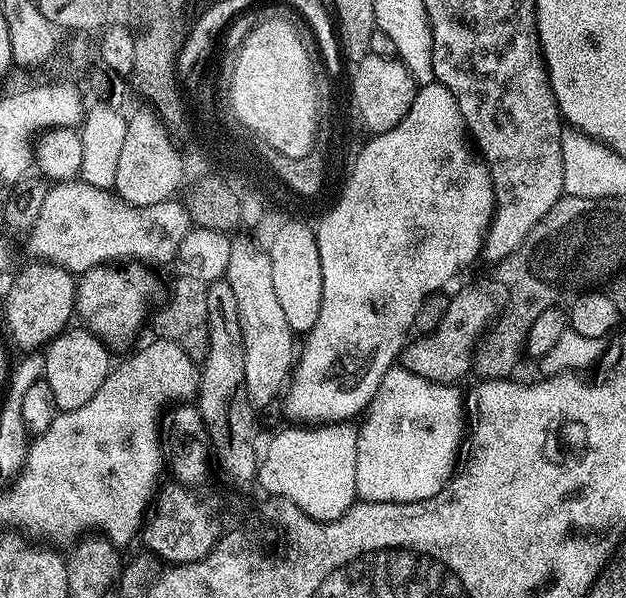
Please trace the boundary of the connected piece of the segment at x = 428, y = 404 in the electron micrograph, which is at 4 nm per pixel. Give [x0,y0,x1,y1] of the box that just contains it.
[355,368,467,502]

